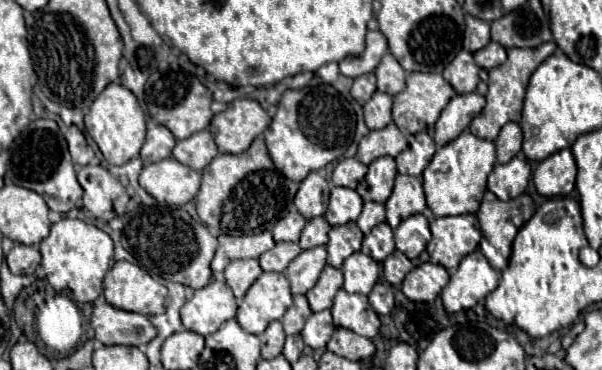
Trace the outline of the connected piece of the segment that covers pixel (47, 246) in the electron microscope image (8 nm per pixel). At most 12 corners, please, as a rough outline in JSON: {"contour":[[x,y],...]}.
{"contour":[[76,218],[40,242],[50,286],[76,302],[102,294],[112,238]]}

